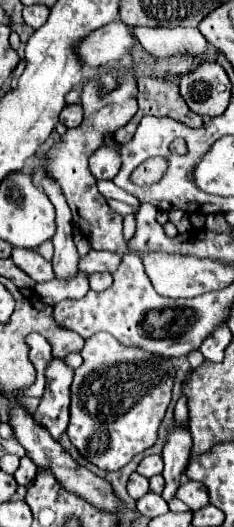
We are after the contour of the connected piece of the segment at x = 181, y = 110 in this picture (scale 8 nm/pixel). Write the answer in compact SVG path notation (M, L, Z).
M138 77L138 111L132 117L132 121L122 127L120 131L114 133L114 141L124 145L132 139L136 133L136 127L144 115L154 115L154 117L170 117L174 121L180 121L188 127L202 127L204 119L196 113L192 113L184 99L178 93L176 83L164 83L164 79L152 79L152 77Z

